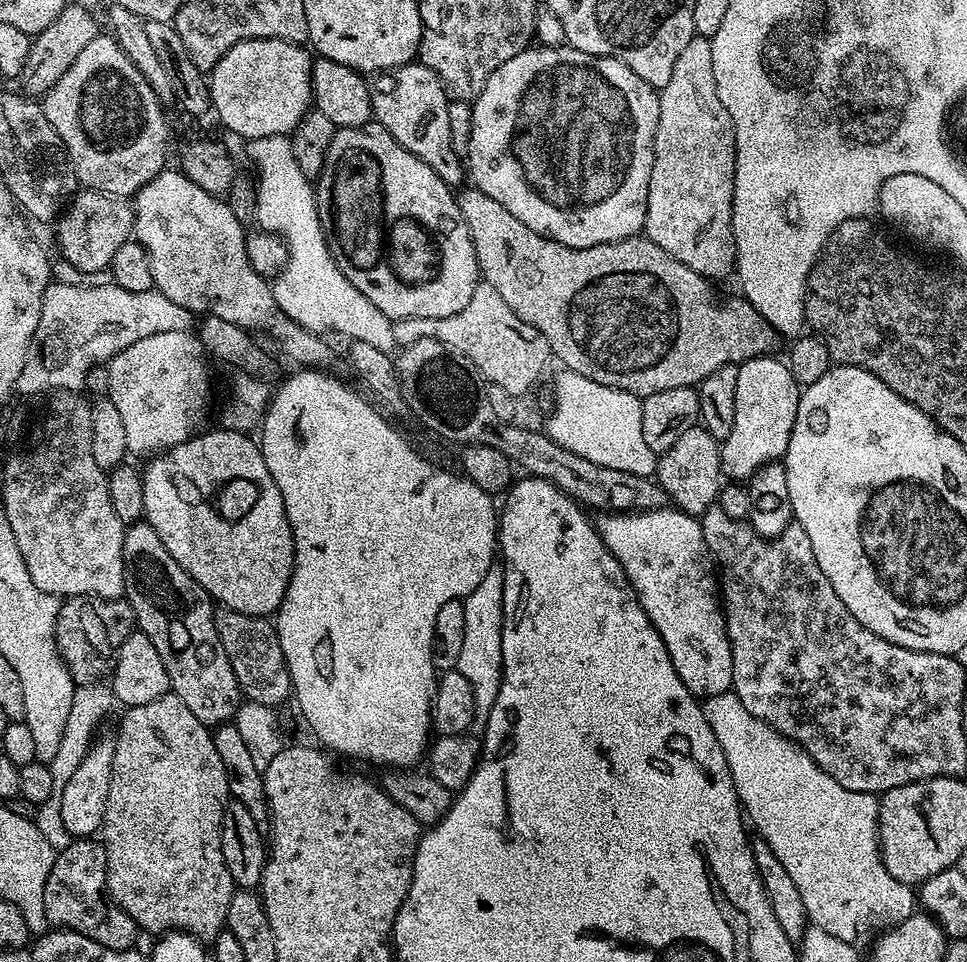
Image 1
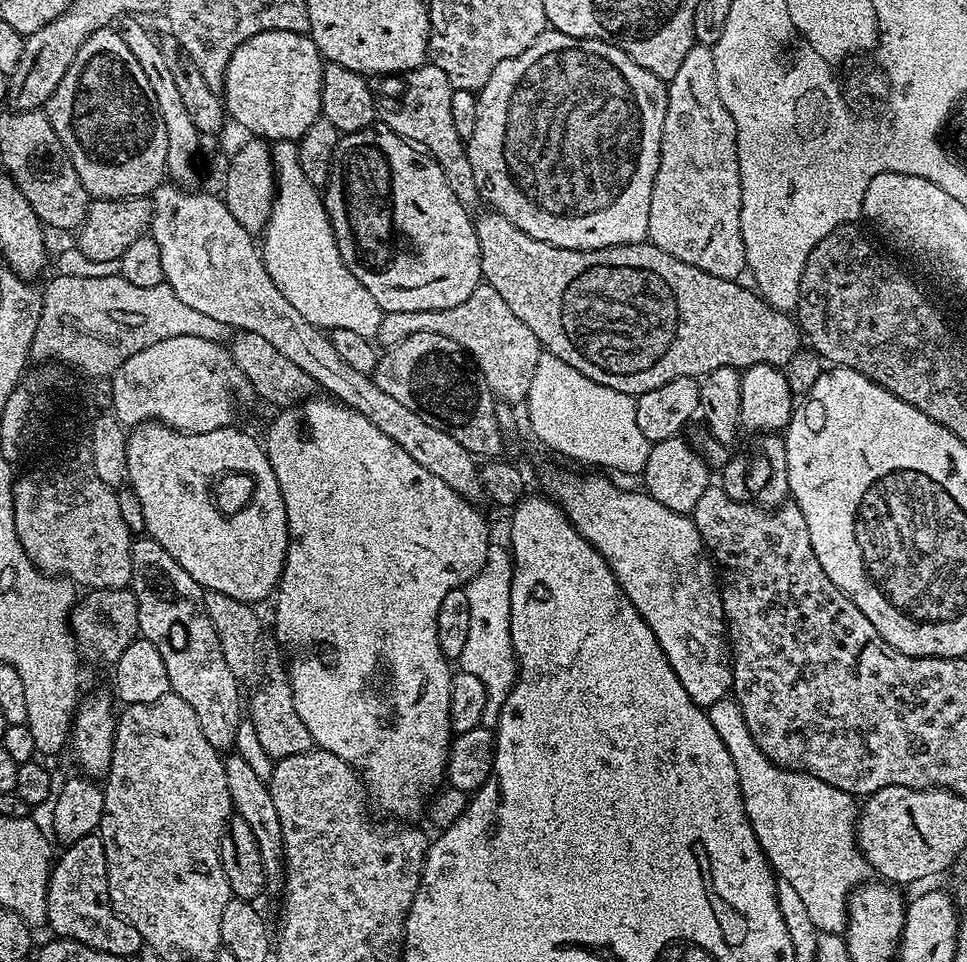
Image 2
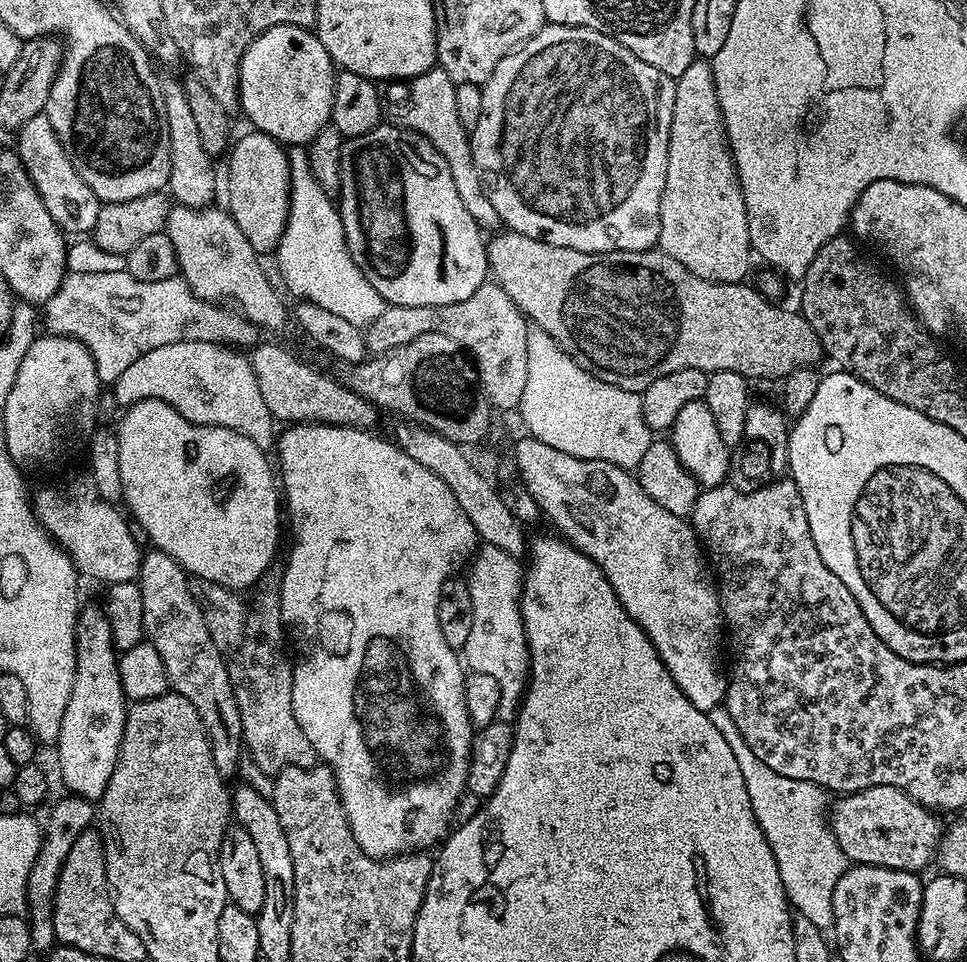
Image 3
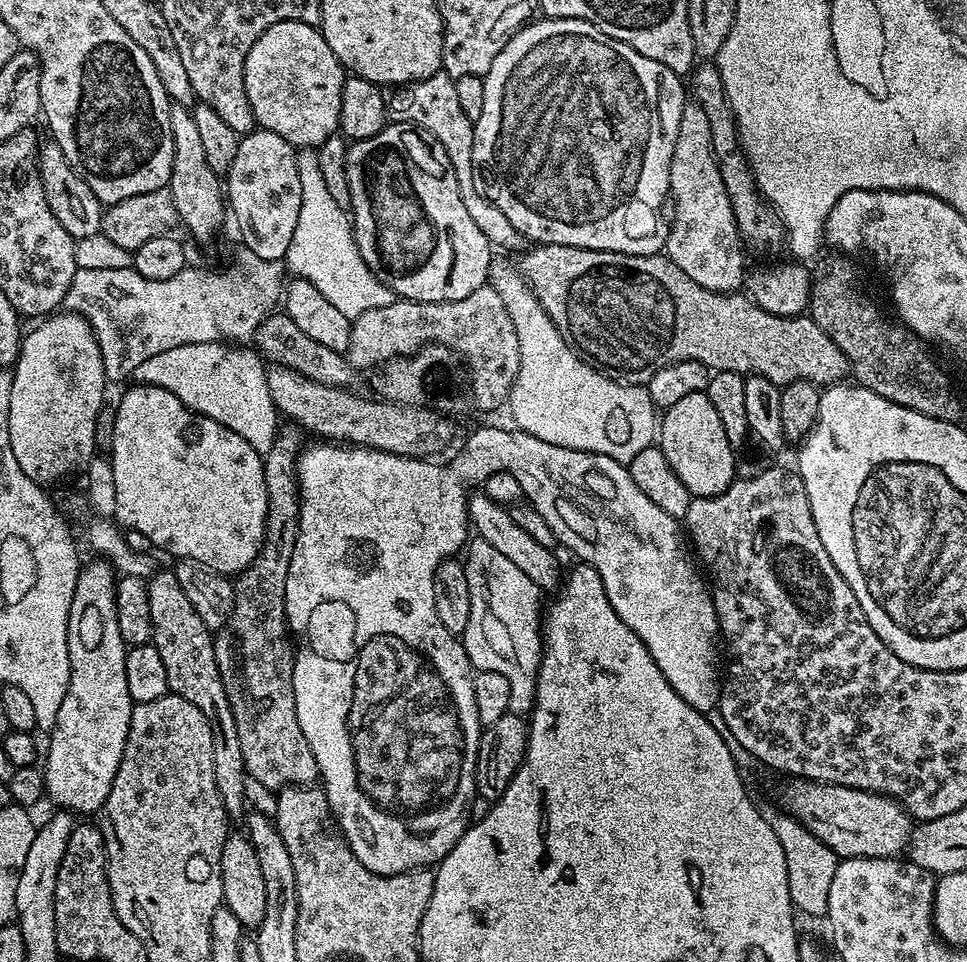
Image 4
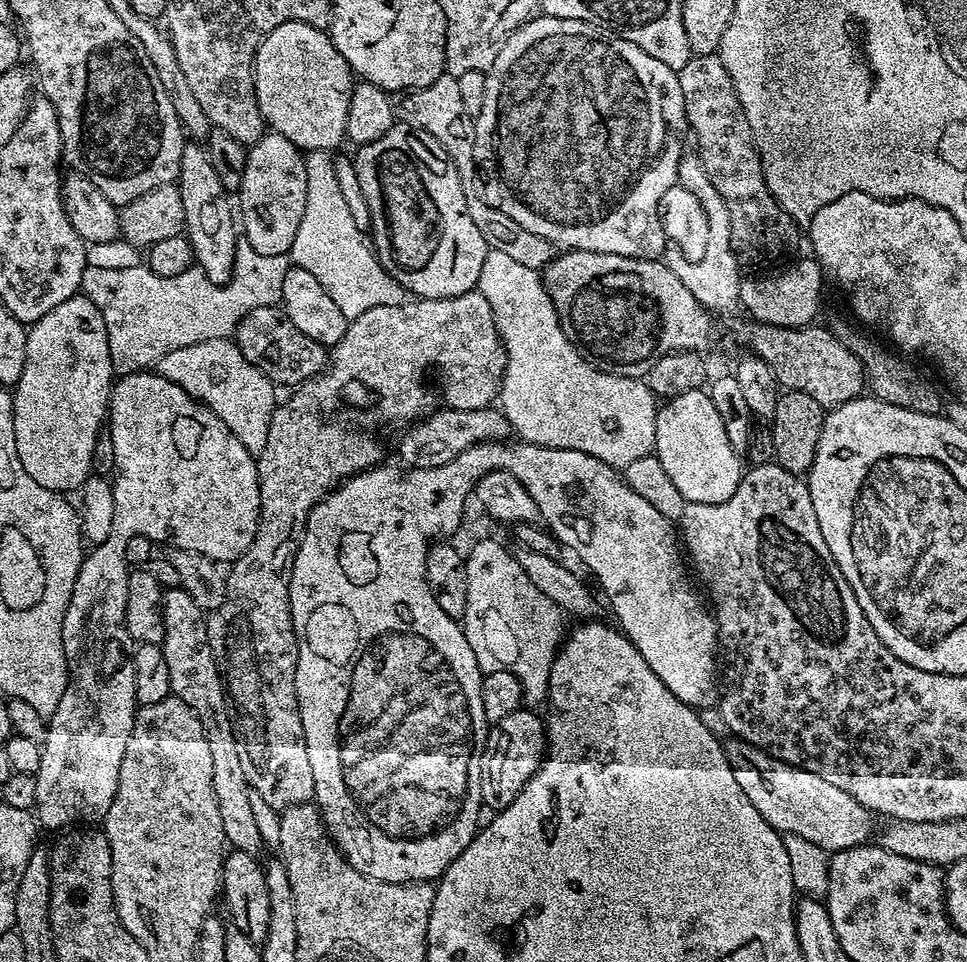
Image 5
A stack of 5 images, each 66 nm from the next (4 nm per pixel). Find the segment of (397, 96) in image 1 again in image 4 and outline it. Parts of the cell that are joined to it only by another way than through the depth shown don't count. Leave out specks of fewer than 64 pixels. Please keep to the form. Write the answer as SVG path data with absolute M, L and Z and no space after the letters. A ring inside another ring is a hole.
M441 70L435 72L430 78L415 81L411 85L410 91L412 91L413 116L411 119L416 127L424 128L430 134L434 134L434 138L438 142L442 142L442 150L446 150L446 158L450 158L450 166L454 166L462 202L466 205L470 218L474 218L478 230L482 230L482 234L486 234L488 243L492 245L493 249L505 248L508 252L517 251L516 253L519 253L526 244L524 235L518 230L514 230L514 226L510 226L510 218L506 218L506 214L502 214L502 210L498 210L498 206L494 206L477 192L478 173L476 165L472 162L474 158L474 122L470 118L466 118L466 114L462 111L455 79Z

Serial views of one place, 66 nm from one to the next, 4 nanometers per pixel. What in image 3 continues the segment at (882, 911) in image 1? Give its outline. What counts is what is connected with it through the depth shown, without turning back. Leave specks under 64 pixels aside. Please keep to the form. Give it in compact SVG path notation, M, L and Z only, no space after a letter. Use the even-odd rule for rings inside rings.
M715 708L708 717L710 722L714 722L718 734L726 738L734 759L738 761L738 770L742 770L742 782L746 782L746 794L750 794L754 818L758 818L758 826L762 826L762 834L766 834L766 842L770 842L789 905L796 914L810 918L820 929L831 929L834 886L838 886L838 878L842 878L844 871L850 867L850 861L846 854L842 854L842 846L838 846L826 815L830 808L829 793L809 780L786 778L770 770L770 766L766 766L766 762L762 762L750 746L746 746L727 708Z

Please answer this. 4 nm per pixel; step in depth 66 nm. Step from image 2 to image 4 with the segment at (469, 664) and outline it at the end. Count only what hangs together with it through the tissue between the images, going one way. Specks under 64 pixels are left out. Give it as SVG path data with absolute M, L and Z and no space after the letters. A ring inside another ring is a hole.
M476 538L467 545L466 553L468 552L468 560L463 561L464 569L466 570L466 582L470 586L470 622L466 626L462 637L462 643L468 660L472 663L473 669L476 672L497 672L502 674L510 682L510 702L508 703L508 711L516 716L527 717L532 711L534 702L536 701L536 675L540 669L540 656L544 653L544 638L542 635L542 608L540 612L540 596L541 589L534 586L534 582L530 582L530 578L526 578L526 574L522 574L522 570L518 570L518 566L514 566L514 562L509 562L499 550L494 550L494 546L490 546L490 542Z

